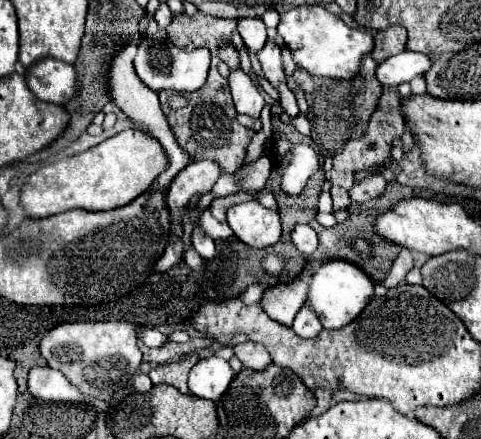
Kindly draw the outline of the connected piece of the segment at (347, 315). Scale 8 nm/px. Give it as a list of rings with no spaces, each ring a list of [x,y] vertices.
[[[333,259],[323,263],[319,271],[313,275],[307,299],[315,309],[315,313],[319,315],[321,325],[325,329],[341,329],[349,325],[365,309],[365,305],[373,297],[373,287],[375,287],[373,279],[367,277],[367,273],[363,273],[359,267],[343,259]]]

